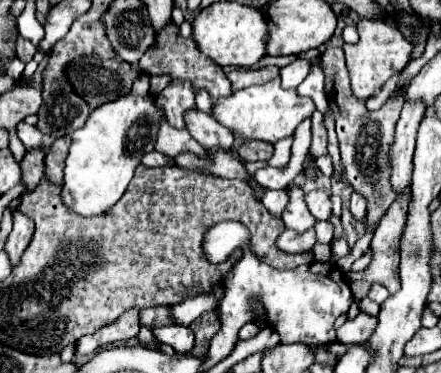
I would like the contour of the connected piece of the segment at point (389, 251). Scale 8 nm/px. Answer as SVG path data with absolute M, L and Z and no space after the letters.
M406 192L396 198L396 202L388 208L388 212L384 214L380 226L376 228L374 232L374 238L372 238L372 250L374 250L374 256L372 256L372 262L370 266L364 270L364 272L350 272L348 274L348 282L350 282L350 288L352 288L352 294L362 300L368 296L368 286L372 284L382 284L386 286L392 294L398 292L400 288L400 274L398 274L398 242L400 242L400 236L404 232L404 226L406 226L406 210L408 210L408 204L406 204Z

